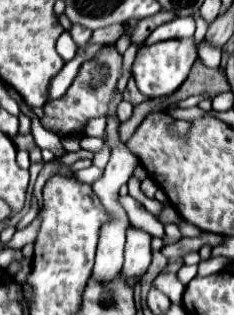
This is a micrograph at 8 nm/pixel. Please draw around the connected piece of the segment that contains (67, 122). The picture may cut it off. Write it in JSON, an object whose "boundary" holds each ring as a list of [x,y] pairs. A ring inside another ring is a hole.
{"boundary":[[[107,47],[107,51],[103,51],[103,55],[83,63],[75,81],[71,83],[71,87],[67,89],[67,93],[61,99],[45,103],[45,107],[43,107],[45,117],[41,117],[43,127],[47,131],[63,133],[63,135],[71,135],[71,137],[83,135],[83,127],[87,125],[89,119],[107,115],[107,103],[113,97],[115,83],[119,77],[121,77],[121,55],[117,53],[115,47]]]}

